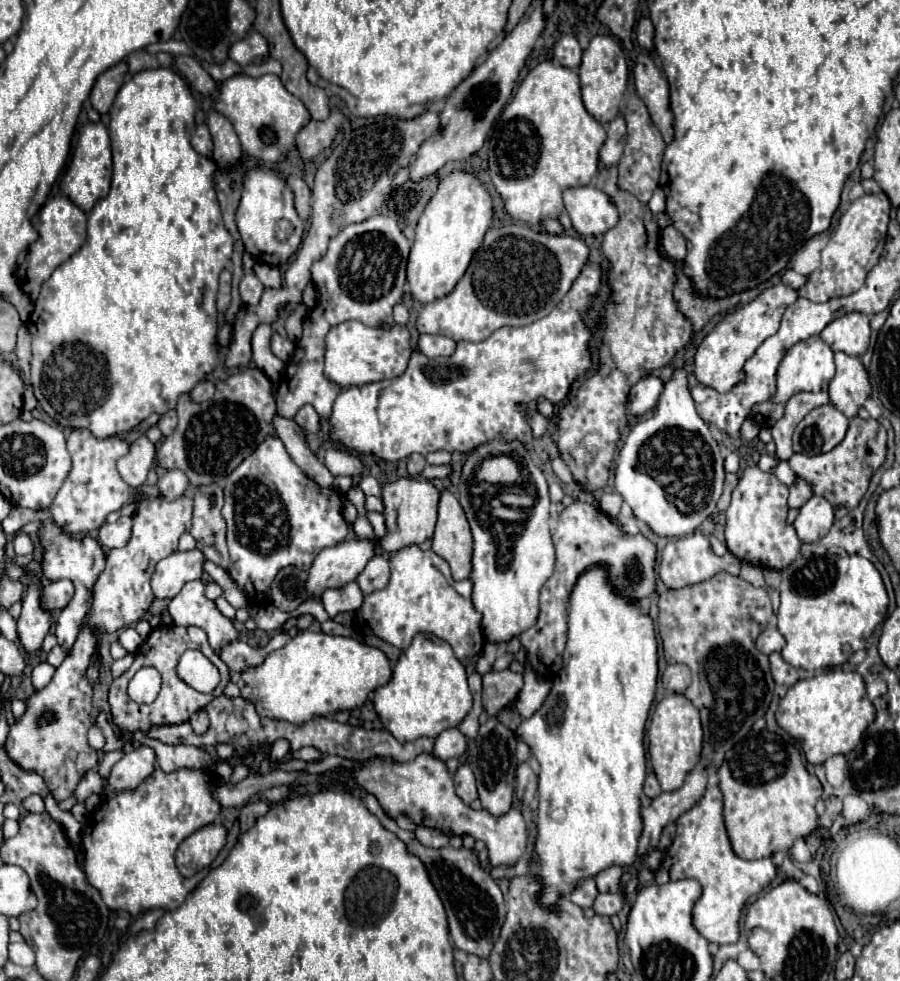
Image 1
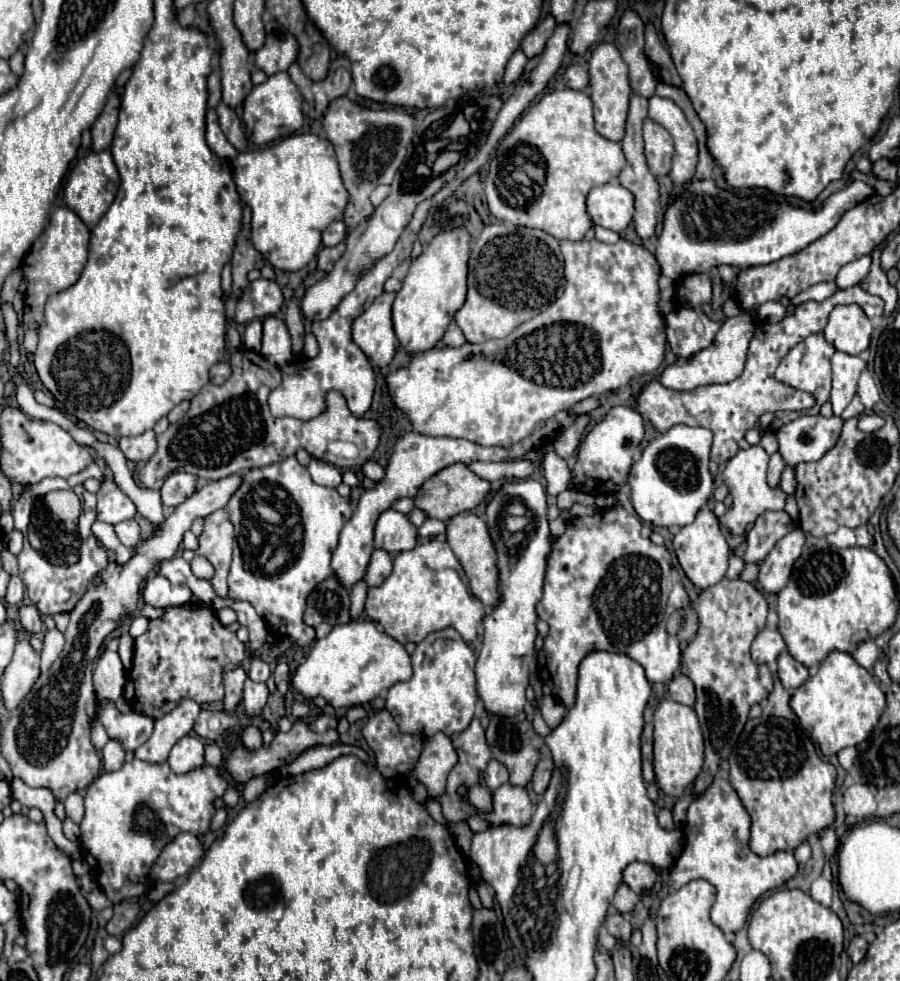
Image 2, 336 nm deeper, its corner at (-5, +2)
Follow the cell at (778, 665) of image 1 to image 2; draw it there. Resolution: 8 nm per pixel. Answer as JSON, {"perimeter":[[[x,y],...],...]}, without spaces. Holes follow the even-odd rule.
{"perimeter":[[[783,651],[783,653],[779,655],[777,665],[779,665],[777,675],[779,675],[779,679],[781,679],[781,683],[783,683],[783,687],[785,687],[787,691],[795,691],[795,689],[801,687],[801,685],[807,681],[807,677],[809,677],[807,667],[805,667],[803,663],[795,661],[789,651]]]}

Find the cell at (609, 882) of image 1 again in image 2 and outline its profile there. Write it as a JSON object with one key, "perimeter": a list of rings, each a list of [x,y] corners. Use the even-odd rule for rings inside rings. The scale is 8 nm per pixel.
{"perimeter":[[[629,863],[623,871],[623,881],[635,891],[635,893],[643,893],[643,891],[649,891],[653,885],[655,885],[655,879],[657,879],[657,873],[651,865],[647,863]]]}

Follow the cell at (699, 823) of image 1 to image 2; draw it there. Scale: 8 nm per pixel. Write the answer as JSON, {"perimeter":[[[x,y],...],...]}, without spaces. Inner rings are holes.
{"perimeter":[[[715,777],[709,789],[691,803],[685,821],[685,847],[675,865],[671,867],[671,887],[677,891],[693,879],[705,879],[717,889],[717,901],[711,907],[711,921],[723,931],[739,931],[747,923],[747,915],[761,893],[775,889],[795,877],[797,861],[793,853],[777,851],[759,857],[749,849],[751,817],[743,807],[737,791],[727,779]]]}

